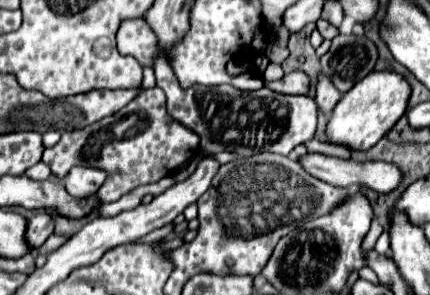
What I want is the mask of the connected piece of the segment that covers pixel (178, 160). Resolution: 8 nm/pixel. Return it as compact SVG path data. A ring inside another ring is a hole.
M154 87L140 91L136 99L132 99L114 115L100 119L80 131L62 133L60 141L44 151L42 161L58 179L62 179L76 165L104 169L108 177L102 183L98 195L102 203L112 203L138 185L156 183L162 177L172 175L194 155L198 155L196 135L192 135L188 127L180 127L180 123L176 123L176 119L164 111L164 91ZM138 121L144 121L146 125L140 129Z

